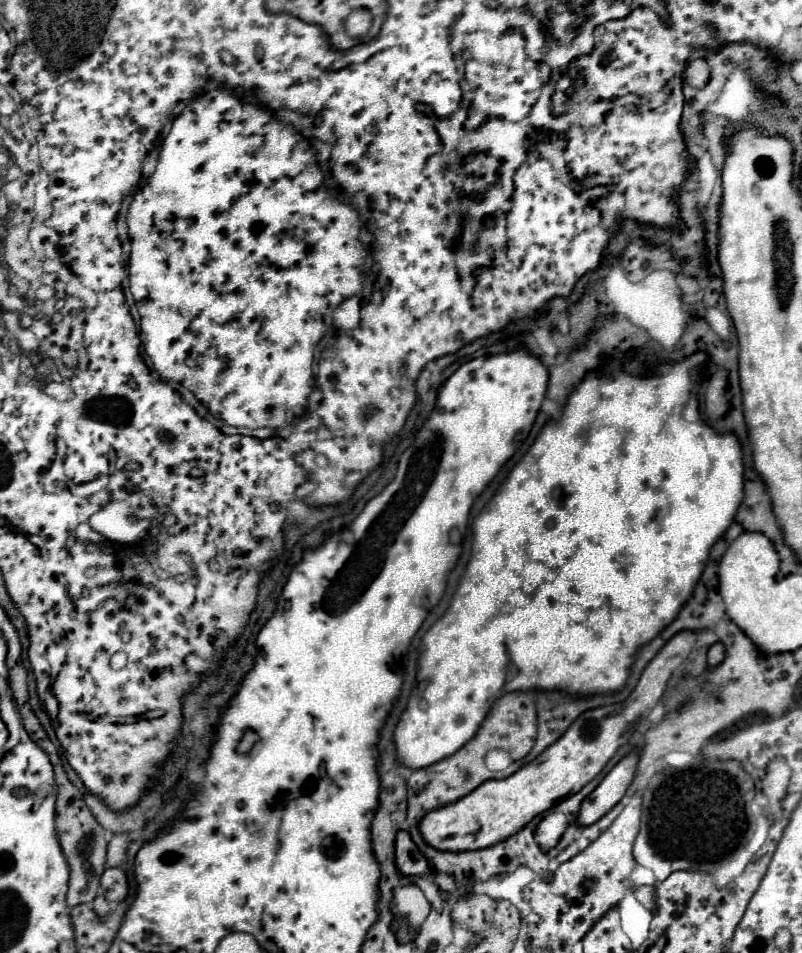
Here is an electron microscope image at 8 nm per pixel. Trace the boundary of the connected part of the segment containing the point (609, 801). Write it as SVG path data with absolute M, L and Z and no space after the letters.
M637 751L621 759L607 775L605 779L597 785L597 789L581 803L581 809L577 813L577 823L579 827L591 825L599 821L613 805L621 801L625 795L633 775L635 775L635 765L637 765Z

